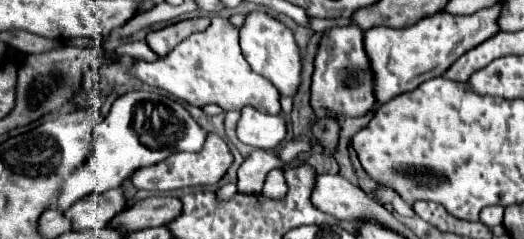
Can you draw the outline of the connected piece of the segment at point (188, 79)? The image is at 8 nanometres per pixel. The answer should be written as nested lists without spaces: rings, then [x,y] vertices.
[[[214,16],[212,24],[204,32],[188,36],[162,60],[134,60],[128,74],[152,88],[168,92],[176,100],[188,102],[188,106],[202,108],[206,104],[218,104],[226,112],[252,106],[258,112],[280,112],[280,92],[274,88],[274,84],[270,84],[270,80],[250,68],[238,46],[238,28],[220,16]]]

